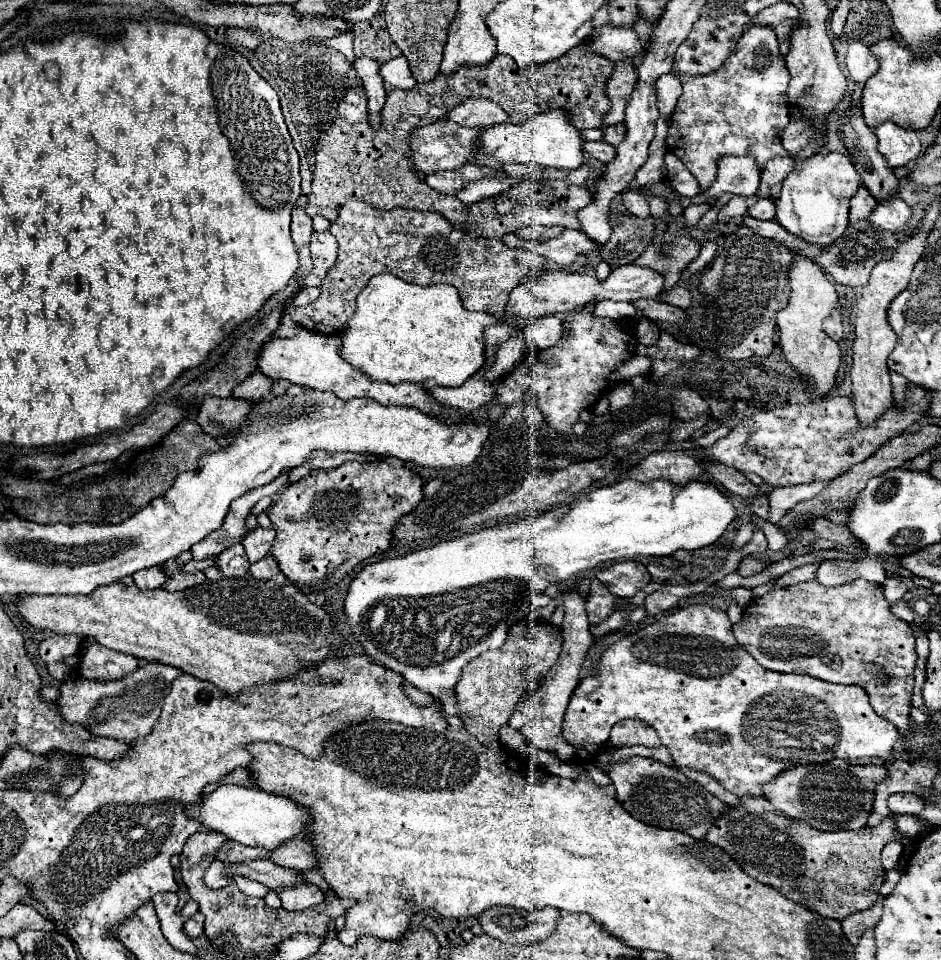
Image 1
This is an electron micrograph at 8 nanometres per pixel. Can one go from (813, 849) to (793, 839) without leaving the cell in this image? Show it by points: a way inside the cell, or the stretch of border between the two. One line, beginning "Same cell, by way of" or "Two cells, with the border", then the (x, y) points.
Same cell, by way of (803, 841)

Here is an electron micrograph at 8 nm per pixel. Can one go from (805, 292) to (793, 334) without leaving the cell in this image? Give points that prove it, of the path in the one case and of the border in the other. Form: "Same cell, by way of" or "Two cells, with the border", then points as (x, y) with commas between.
Same cell, by way of (807, 313)

